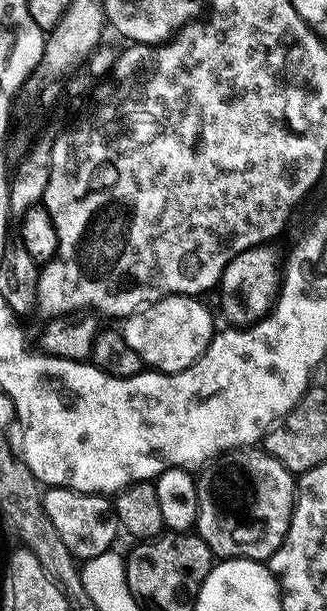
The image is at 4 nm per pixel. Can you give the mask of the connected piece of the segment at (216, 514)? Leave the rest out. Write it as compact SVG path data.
M235 448L214 459L197 475L196 533L219 559L250 558L265 563L278 551L290 527L296 501L296 478L264 448Z

